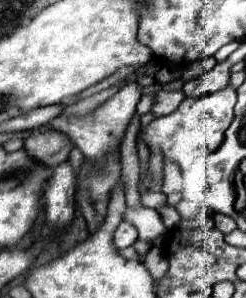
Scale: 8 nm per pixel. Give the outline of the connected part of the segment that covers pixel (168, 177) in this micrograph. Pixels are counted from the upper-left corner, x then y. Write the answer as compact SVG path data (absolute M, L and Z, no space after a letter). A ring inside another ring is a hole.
M163 160L163 188L161 190L165 194L181 190L181 170L171 160Z

